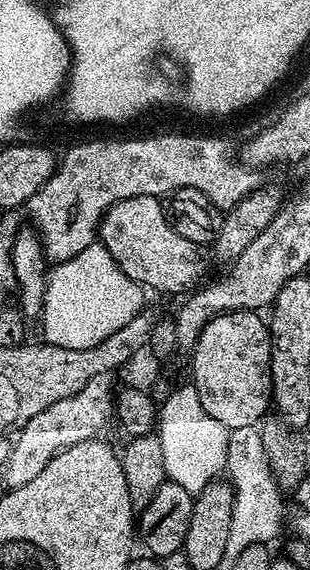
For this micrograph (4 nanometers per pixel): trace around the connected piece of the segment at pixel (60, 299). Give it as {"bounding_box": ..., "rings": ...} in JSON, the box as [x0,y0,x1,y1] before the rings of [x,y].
{"bounding_box":[39,242,146,349],"rings":[[[101,242],[87,245],[87,249],[83,249],[83,253],[56,264],[48,272],[45,300],[39,316],[41,331],[45,334],[42,335],[44,342],[63,349],[91,349],[107,337],[111,337],[117,329],[123,329],[141,312],[144,304],[141,302],[145,299],[144,294],[146,295],[146,292],[141,284],[131,281],[131,277],[127,277],[127,273],[123,273],[123,269],[119,269],[119,265],[115,265],[115,257],[111,257],[111,253],[107,253],[107,249]]]}

